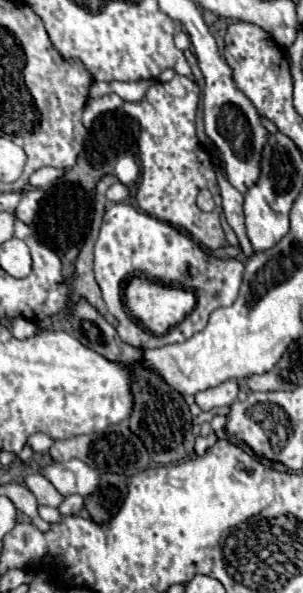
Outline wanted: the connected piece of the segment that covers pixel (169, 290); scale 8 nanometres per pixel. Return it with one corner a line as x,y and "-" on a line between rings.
132,278
124,288
124,296
126,296
126,306
128,306
130,314
134,318
138,318
154,334
168,332
172,326
182,322
192,312
194,304
196,304
196,298
192,292
174,288
174,286
162,286
162,284
144,280
144,278

